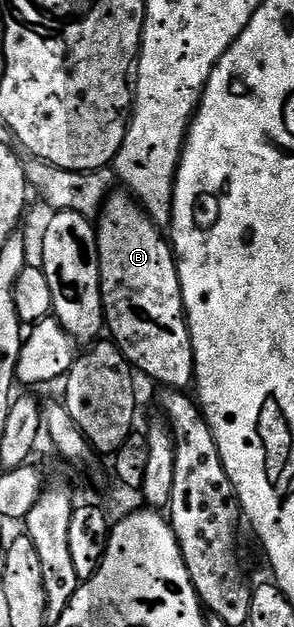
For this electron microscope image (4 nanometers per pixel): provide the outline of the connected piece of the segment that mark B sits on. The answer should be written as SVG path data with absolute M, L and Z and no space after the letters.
M117 192L105 198L95 221L108 336L138 374L146 373L165 389L188 390L195 381L193 344L185 321L177 259L170 242L161 238L162 230L145 214L141 202L128 192Z

